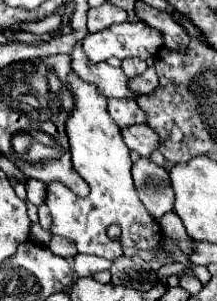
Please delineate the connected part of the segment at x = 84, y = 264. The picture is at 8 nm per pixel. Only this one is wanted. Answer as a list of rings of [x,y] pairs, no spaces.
[[[75,255],[75,273],[79,277],[89,277],[97,271],[105,271],[111,267],[111,261],[103,259],[103,257],[93,257],[93,255]]]

